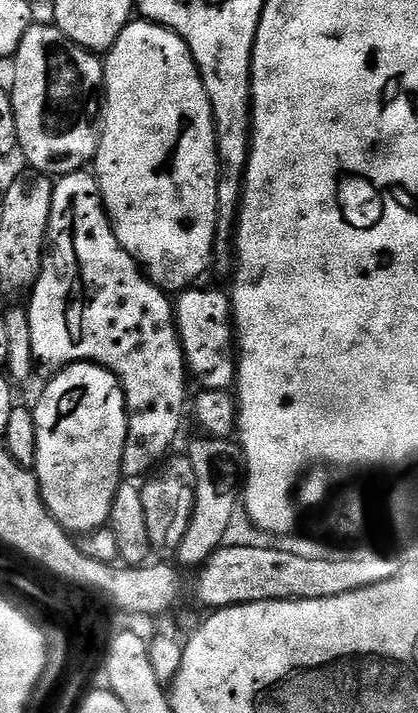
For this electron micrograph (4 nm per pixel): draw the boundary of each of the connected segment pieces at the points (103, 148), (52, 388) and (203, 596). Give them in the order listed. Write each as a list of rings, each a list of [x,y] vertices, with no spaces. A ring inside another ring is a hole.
[[[136,18],[129,22],[122,30],[122,34],[118,34],[114,46],[108,49],[103,66],[106,95],[102,100],[102,127],[100,145],[94,161],[94,175],[100,184],[104,210],[112,221],[112,229],[116,231],[120,245],[135,258],[136,263],[159,288],[176,294],[183,289],[193,287],[199,281],[196,279],[207,270],[208,259],[212,256],[212,243],[216,240],[216,208],[219,209],[221,203],[216,181],[218,161],[216,159],[216,124],[212,121],[212,107],[208,101],[200,71],[196,69],[196,63],[188,49],[188,43],[176,32],[171,32],[169,28],[163,28],[160,24],[153,24],[150,20]]]
[[[80,361],[59,369],[33,405],[34,471],[48,512],[72,534],[105,527],[120,485],[128,437],[127,396],[108,368]]]
[[[236,543],[221,546],[201,564],[196,573],[196,596],[208,610],[233,608],[263,600],[317,600],[350,594],[378,582],[394,578],[401,570],[397,559],[366,555],[357,560],[332,561],[299,560],[296,556],[281,555],[273,546],[256,549]]]

